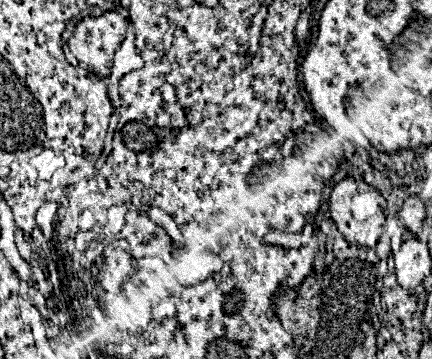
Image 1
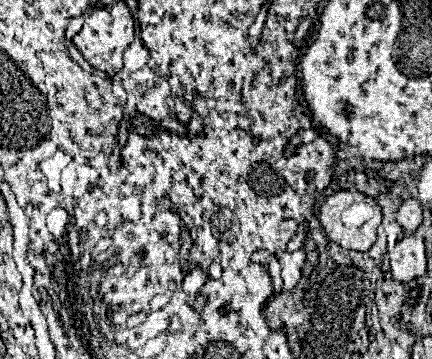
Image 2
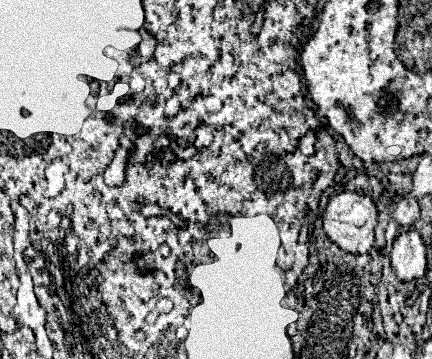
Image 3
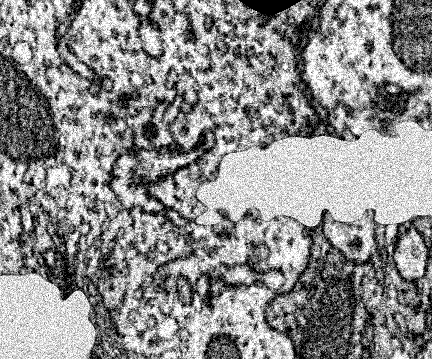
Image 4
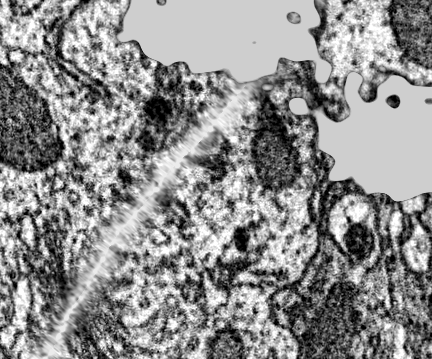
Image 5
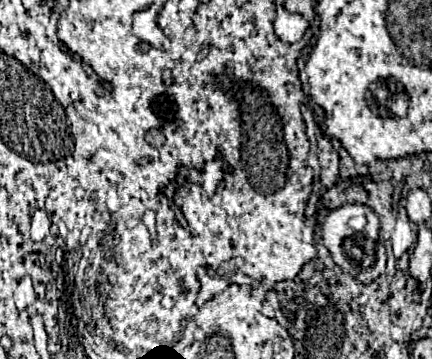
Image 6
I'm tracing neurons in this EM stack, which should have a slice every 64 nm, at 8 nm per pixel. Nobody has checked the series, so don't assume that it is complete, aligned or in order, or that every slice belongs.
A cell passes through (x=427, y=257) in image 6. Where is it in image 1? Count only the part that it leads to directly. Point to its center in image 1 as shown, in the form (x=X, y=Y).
(x=413, y=263)

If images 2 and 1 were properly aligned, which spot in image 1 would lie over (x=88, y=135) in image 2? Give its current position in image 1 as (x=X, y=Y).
(x=81, y=142)

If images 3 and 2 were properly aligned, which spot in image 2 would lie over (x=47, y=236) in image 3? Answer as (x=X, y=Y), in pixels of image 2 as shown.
(x=48, y=239)

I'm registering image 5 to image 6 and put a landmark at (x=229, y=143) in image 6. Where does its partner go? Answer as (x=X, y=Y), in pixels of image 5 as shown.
(x=237, y=137)

